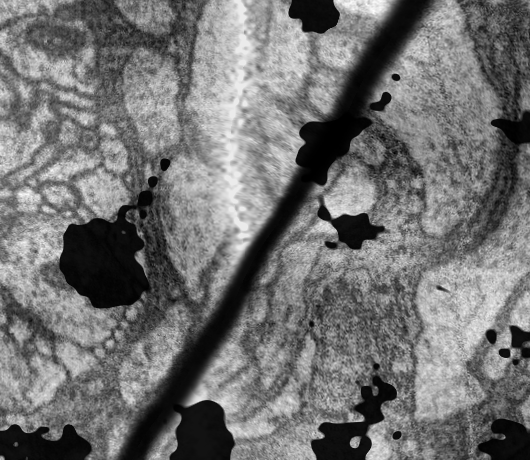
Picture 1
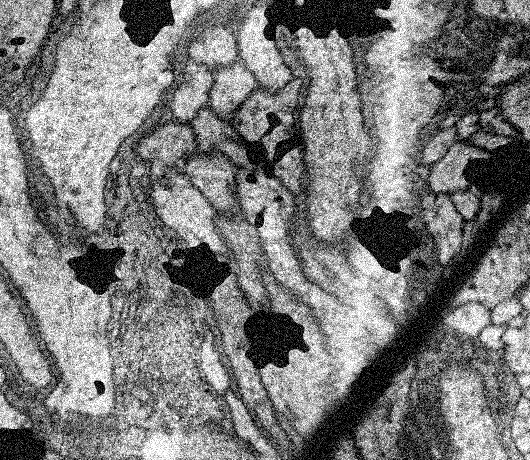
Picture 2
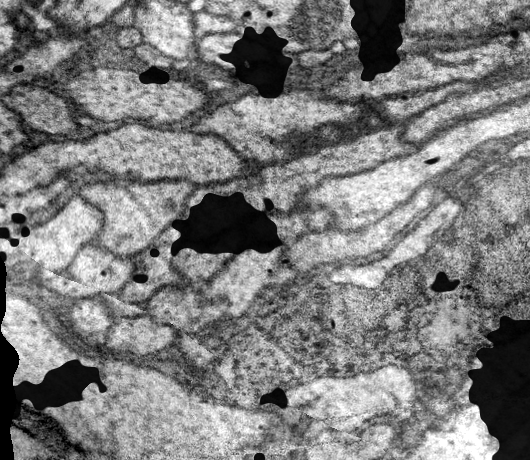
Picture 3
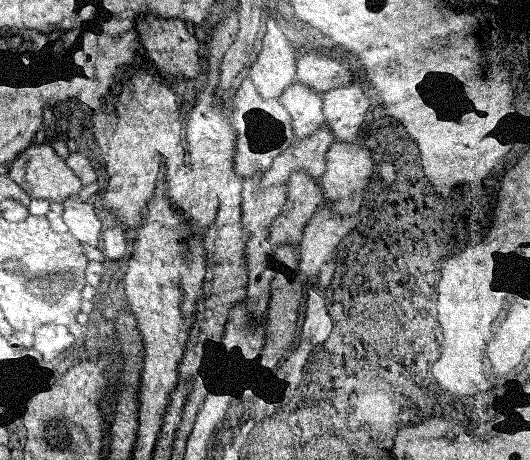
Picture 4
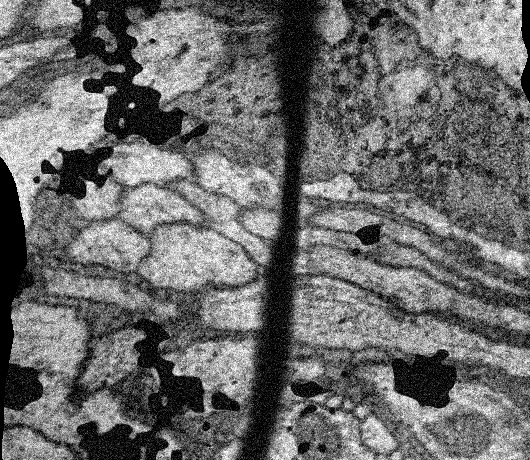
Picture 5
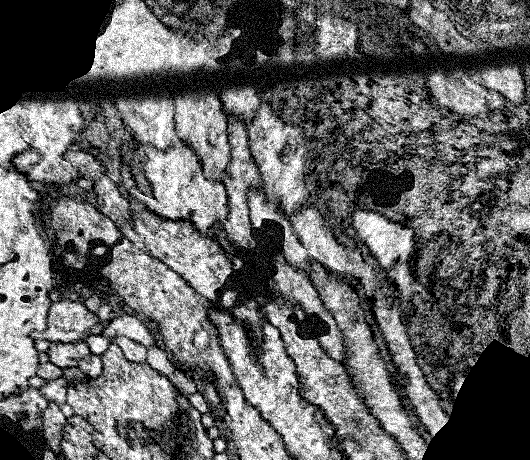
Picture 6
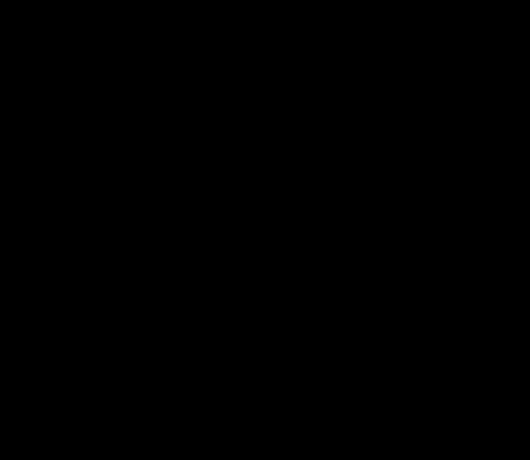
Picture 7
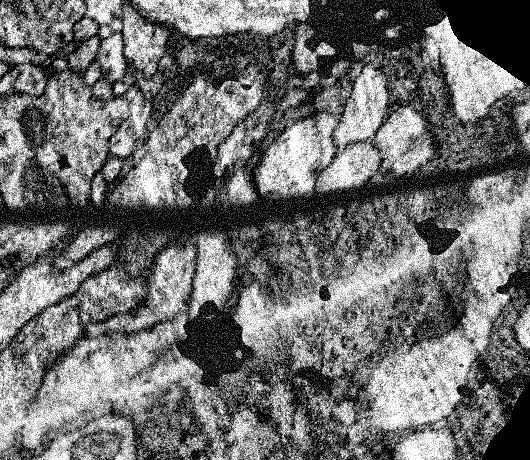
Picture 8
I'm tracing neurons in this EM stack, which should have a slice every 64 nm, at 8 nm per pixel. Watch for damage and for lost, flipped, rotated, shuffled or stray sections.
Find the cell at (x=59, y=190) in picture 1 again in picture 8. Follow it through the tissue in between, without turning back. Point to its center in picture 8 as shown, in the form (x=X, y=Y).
(x=109, y=58)

